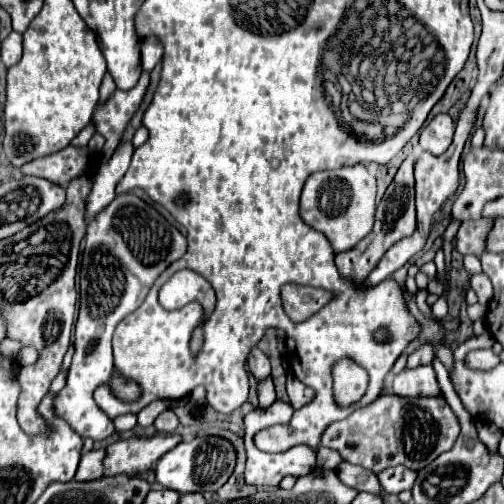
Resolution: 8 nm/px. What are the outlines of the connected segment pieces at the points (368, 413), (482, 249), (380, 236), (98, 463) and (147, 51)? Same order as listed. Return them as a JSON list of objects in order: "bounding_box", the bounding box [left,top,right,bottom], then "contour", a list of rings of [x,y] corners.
[{"bounding_box":[322,395,460,473],"contour":[[[384,395],[354,409],[348,419],[332,423],[322,435],[322,445],[336,449],[344,461],[374,473],[392,465],[406,465],[408,469],[420,471],[440,453],[448,451],[458,435],[460,425],[446,399],[404,399],[398,395]]]},{"bounding_box":[456,217,494,255],"contour":[[[482,217],[478,221],[462,223],[456,233],[456,251],[460,255],[484,255],[486,253],[486,239],[490,229],[494,227],[494,217]]]},{"bounding_box":[336,155,416,285],"contour":[[[408,155],[404,159],[404,163],[400,165],[394,181],[390,183],[390,187],[386,189],[378,209],[376,209],[376,217],[374,217],[374,229],[352,249],[344,251],[344,253],[338,253],[336,255],[336,267],[340,271],[340,275],[348,281],[352,281],[354,285],[362,283],[368,273],[378,265],[378,261],[382,259],[382,255],[394,245],[398,243],[400,239],[404,237],[410,237],[416,229],[416,207],[414,207],[414,163],[416,163],[416,157],[414,155]]]},{"bounding_box":[76,449,104,481],"contour":[[[92,449],[90,453],[84,453],[76,471],[76,481],[92,481],[102,477],[102,459],[104,459],[104,449]]]},{"bounding_box":[142,37,162,71],"contour":[[[146,37],[142,41],[142,69],[152,71],[154,65],[162,59],[162,43],[156,37]]]}]

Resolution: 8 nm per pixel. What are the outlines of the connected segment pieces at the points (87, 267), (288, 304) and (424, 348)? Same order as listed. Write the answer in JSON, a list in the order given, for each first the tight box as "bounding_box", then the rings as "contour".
[{"bounding_box":[54,193,186,441],"contour":[[[134,193],[118,195],[104,211],[100,211],[86,229],[84,237],[84,253],[80,261],[80,315],[74,327],[74,357],[72,365],[68,369],[66,385],[64,389],[54,397],[54,413],[64,419],[82,439],[90,437],[94,441],[102,441],[112,435],[112,421],[104,411],[98,409],[94,403],[94,391],[100,387],[100,383],[108,383],[112,387],[114,395],[118,399],[124,399],[130,403],[132,399],[140,399],[140,387],[136,383],[124,383],[122,375],[116,375],[114,359],[112,359],[112,333],[114,327],[132,311],[136,311],[142,301],[146,299],[152,283],[156,277],[176,259],[180,259],[186,251],[186,237],[172,225],[168,223],[150,203],[140,199]]]},{"bounding_box":[282,285,334,321],"contour":[[[286,285],[282,289],[284,309],[292,321],[304,321],[304,319],[312,317],[332,297],[334,297],[334,293],[326,291],[326,289],[314,291],[312,287],[296,287],[296,285]]]},{"bounding_box":[406,343,434,369],"contour":[[[424,343],[412,355],[408,355],[406,369],[414,369],[414,367],[420,367],[420,365],[430,365],[432,359],[434,359],[434,347],[430,343]]]}]

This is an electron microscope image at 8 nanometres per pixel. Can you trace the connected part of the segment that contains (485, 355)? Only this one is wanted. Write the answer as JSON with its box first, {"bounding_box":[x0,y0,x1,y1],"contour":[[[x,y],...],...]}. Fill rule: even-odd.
{"bounding_box":[466,349,500,371],"contour":[[[478,349],[478,351],[468,353],[468,357],[466,357],[466,365],[468,367],[482,369],[482,371],[496,367],[498,363],[500,363],[500,359],[498,359],[498,355],[492,349]]]}

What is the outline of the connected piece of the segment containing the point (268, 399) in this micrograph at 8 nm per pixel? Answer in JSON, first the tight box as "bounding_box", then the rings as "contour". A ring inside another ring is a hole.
{"bounding_box":[258,379,276,409],"contour":[[[266,379],[266,381],[258,383],[258,399],[260,399],[260,409],[262,407],[270,407],[272,401],[276,401],[272,379]]]}

